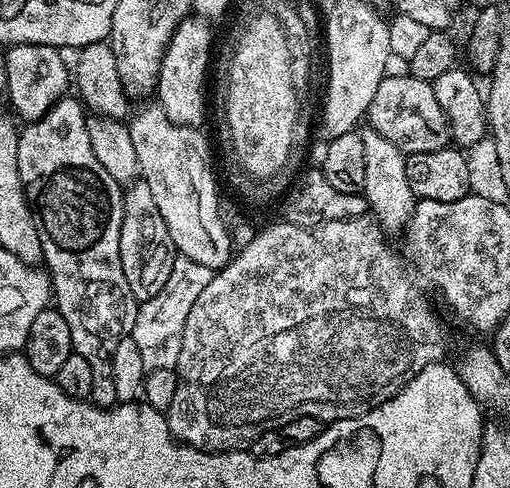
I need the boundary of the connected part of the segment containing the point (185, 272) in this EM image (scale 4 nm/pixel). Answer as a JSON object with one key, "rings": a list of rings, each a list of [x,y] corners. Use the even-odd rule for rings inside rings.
{"rings":[[[178,255],[166,284],[153,299],[139,304],[136,310],[134,327],[130,336],[138,344],[145,370],[149,372],[160,369],[173,369],[181,354],[182,333],[186,318],[203,288],[210,283],[213,270],[203,267],[189,257]]]}

